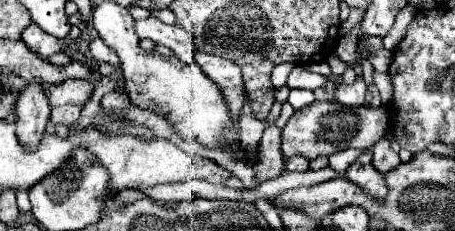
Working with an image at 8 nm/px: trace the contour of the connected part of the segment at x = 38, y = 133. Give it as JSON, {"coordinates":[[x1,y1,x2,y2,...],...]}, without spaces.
{"coordinates":[[38,83,26,85,16,103,16,119,18,119,18,139,24,147,34,149,46,129,50,119,50,105,44,93,44,87]]}

